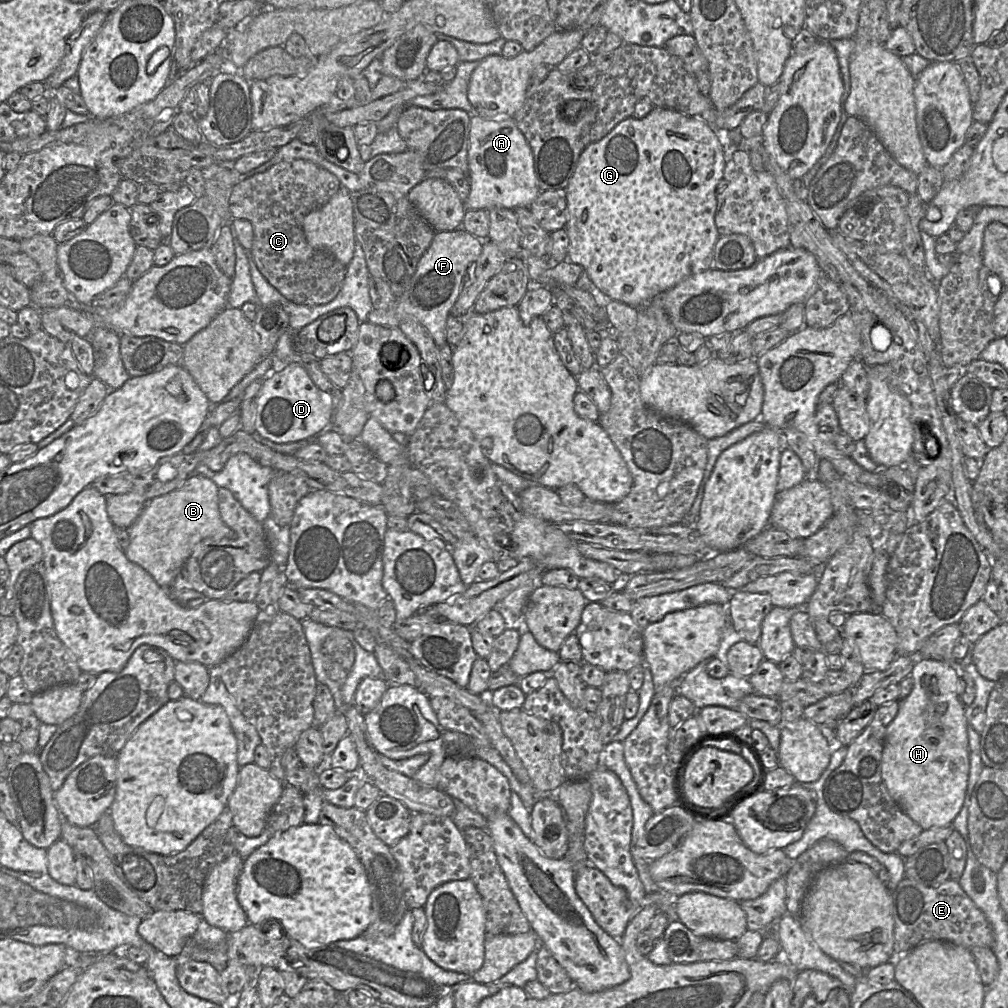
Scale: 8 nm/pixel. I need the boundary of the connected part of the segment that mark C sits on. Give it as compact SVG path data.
M295 159L279 162L263 173L240 181L231 191L229 206L232 218L246 219L253 226L251 254L257 268L274 288L295 304L307 306L327 304L341 290L347 266L331 252L312 247L303 232L304 218L326 204L341 186L339 179L328 170L310 161Z

